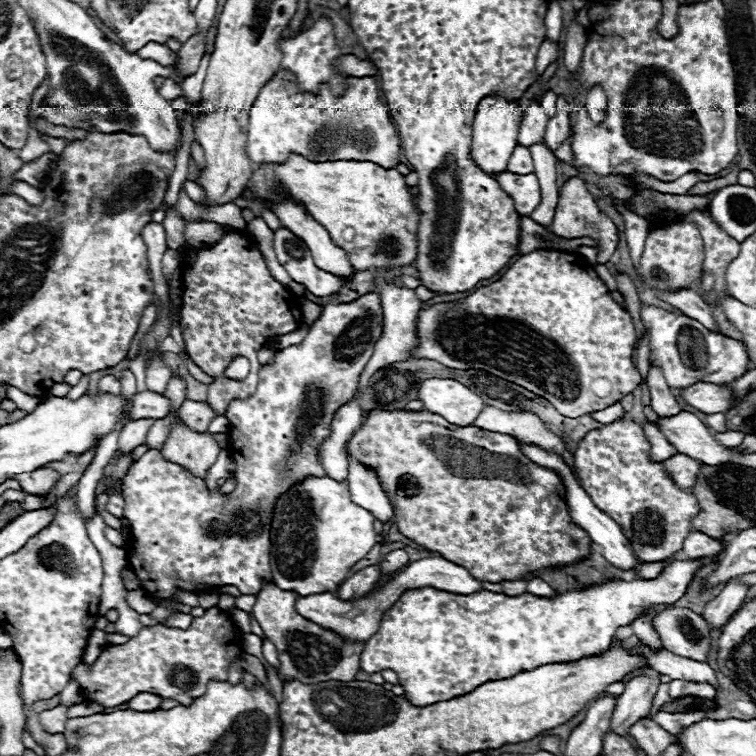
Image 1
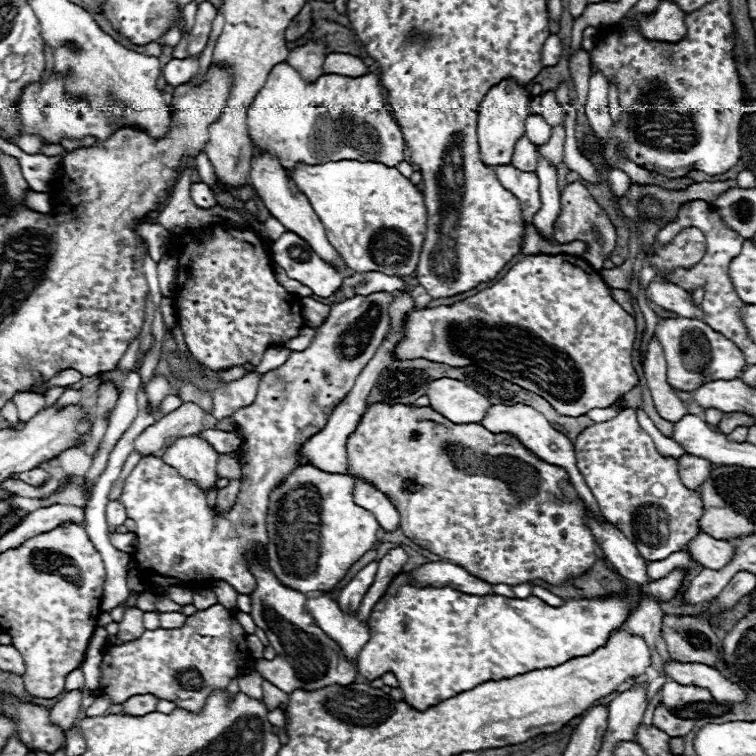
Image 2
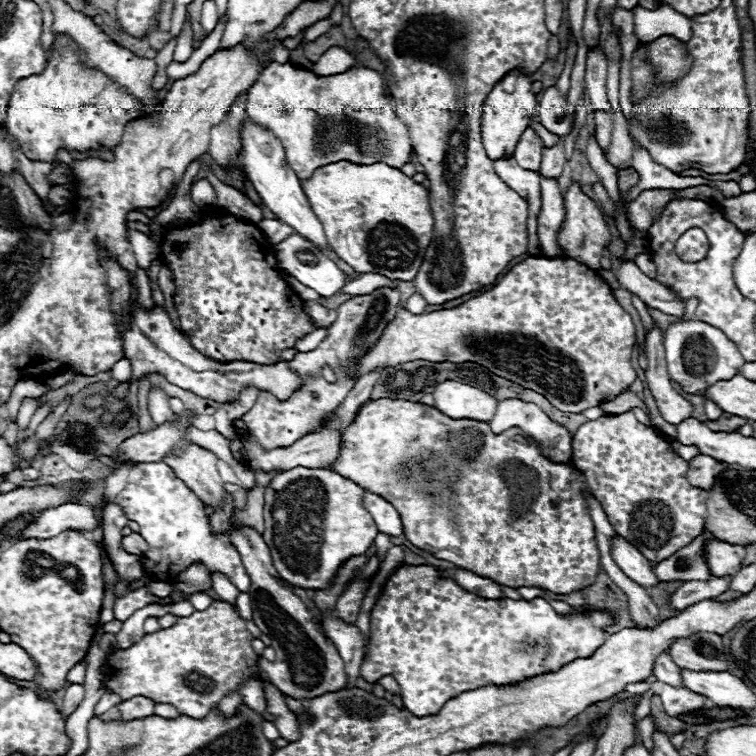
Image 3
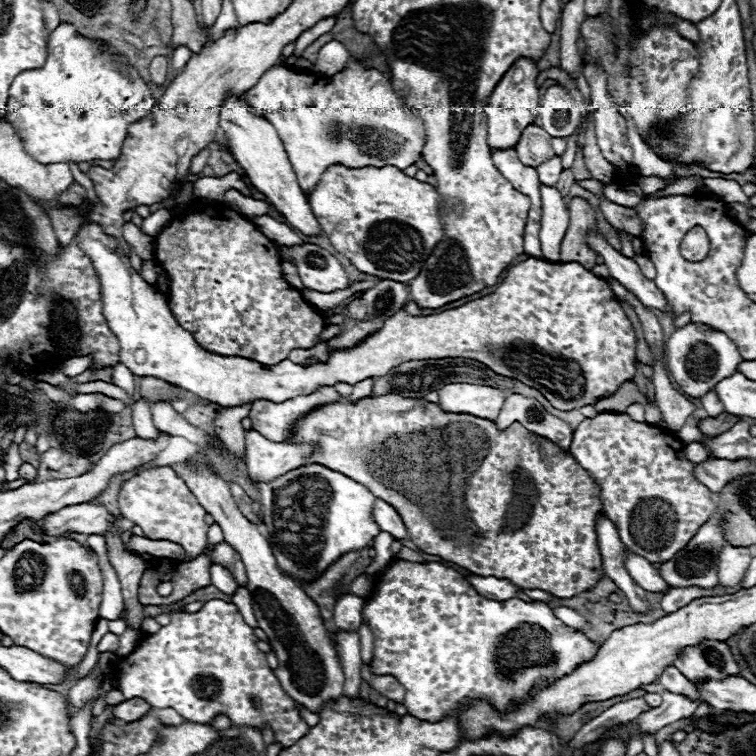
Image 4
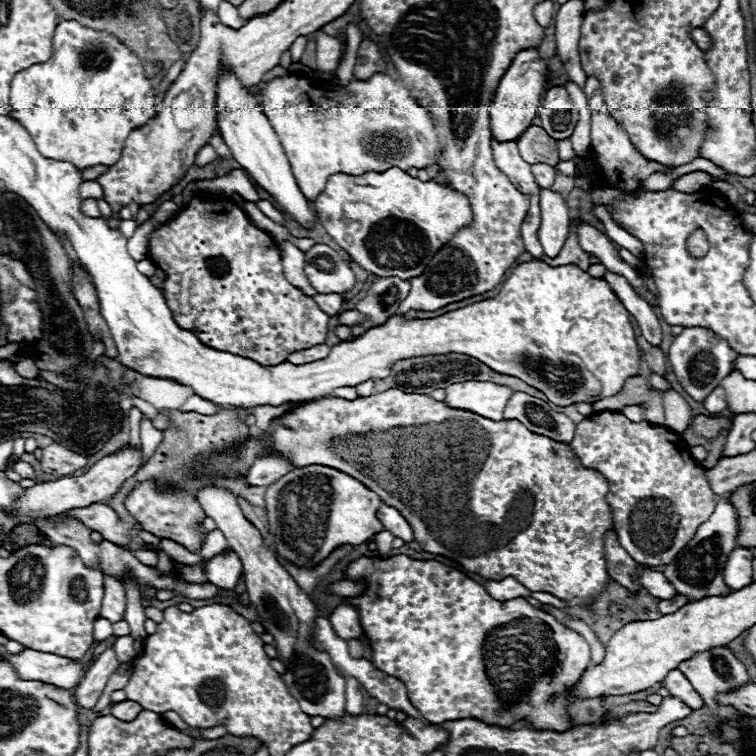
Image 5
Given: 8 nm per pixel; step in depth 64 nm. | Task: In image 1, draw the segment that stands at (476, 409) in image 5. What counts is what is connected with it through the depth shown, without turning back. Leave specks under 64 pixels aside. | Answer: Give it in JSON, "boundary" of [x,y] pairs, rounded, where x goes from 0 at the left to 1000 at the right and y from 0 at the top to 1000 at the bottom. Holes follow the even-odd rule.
{"boundary":[[[595,500],[561,503],[553,513],[553,529],[561,532],[561,542],[582,548],[603,563],[624,561],[643,537],[622,513]]]}

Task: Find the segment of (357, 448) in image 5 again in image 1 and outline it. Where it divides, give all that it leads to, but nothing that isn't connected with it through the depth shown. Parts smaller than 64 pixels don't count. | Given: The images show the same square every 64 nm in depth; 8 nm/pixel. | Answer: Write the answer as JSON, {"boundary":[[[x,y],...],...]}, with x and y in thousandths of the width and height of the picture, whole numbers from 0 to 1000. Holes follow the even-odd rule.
{"boundary":[[[492,542],[487,550],[484,550],[484,558],[481,563],[466,577],[463,587],[460,587],[460,595],[463,601],[497,619],[500,624],[500,635],[503,635],[503,643],[508,646],[519,672],[521,672],[521,683],[524,683],[524,693],[526,693],[526,701],[545,712],[550,720],[571,728],[571,730],[582,730],[590,741],[601,743],[601,746],[608,746],[611,751],[619,751],[619,757],[624,757],[624,762],[630,762],[630,767],[643,767],[643,770],[664,770],[664,767],[688,767],[698,759],[706,759],[709,754],[717,754],[717,751],[733,751],[733,749],[743,749],[743,746],[757,746],[757,743],[765,743],[770,738],[778,735],[780,730],[780,709],[754,688],[754,680],[751,680],[751,669],[749,669],[749,661],[746,661],[746,640],[741,635],[741,630],[730,622],[722,622],[722,619],[714,619],[709,614],[704,614],[690,598],[688,598],[688,590],[683,585],[683,579],[672,577],[672,574],[661,574],[661,571],[640,571],[638,566],[630,566],[630,563],[603,563],[603,561],[593,561],[585,550],[577,550],[577,548],[569,548],[563,542],[558,545],[534,545],[534,542],[521,542],[521,545],[508,545],[508,542]]]}

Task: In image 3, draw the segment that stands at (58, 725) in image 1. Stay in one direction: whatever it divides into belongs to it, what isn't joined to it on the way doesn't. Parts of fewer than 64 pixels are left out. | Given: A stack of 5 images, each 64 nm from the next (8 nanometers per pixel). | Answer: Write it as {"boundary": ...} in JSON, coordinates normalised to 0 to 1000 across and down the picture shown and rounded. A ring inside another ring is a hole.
{"boundary":[[[95,905],[95,907],[87,910],[87,918],[85,918],[85,926],[82,926],[82,934],[79,934],[79,947],[85,952],[90,952],[90,947],[103,937],[103,931],[108,929],[108,921],[111,921],[111,907]]]}

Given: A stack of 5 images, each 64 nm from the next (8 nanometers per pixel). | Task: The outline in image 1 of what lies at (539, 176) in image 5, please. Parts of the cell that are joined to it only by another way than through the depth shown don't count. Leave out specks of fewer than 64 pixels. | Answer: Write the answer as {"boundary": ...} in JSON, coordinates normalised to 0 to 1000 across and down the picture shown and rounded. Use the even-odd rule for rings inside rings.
{"boundary":[[[741,127],[735,135],[735,148],[722,164],[720,185],[722,185],[725,196],[733,201],[751,183],[751,177],[754,177],[754,151],[749,143],[749,132]]]}

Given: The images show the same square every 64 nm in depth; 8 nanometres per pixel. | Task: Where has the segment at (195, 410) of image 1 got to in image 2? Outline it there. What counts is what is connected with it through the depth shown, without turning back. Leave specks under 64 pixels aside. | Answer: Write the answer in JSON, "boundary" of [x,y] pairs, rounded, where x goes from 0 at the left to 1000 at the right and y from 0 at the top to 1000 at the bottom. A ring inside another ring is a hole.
{"boundary":[[[243,532],[238,540],[233,540],[233,545],[225,545],[220,550],[214,550],[206,561],[201,561],[198,566],[193,566],[177,585],[177,595],[183,595],[188,603],[193,601],[204,601],[204,603],[214,603],[220,598],[220,593],[235,579],[235,577],[254,577],[254,574],[265,574],[270,569],[267,558],[270,558],[272,545],[257,534],[257,532]]]}

